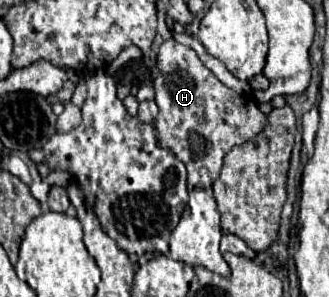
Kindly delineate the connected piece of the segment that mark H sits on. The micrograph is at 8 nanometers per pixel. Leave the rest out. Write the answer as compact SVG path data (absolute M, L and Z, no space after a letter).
M168 39L158 51L158 77L154 79L158 119L156 131L162 147L168 147L188 169L188 187L208 189L218 179L224 155L248 139L256 137L264 125L266 115L258 109L252 97L242 97L222 85L212 71L208 71L194 49Z

